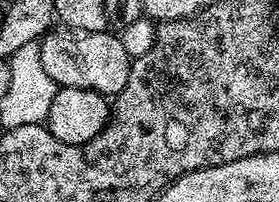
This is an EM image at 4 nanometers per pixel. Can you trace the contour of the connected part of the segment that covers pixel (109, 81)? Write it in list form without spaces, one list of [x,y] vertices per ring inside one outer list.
[[[55,27],[44,35],[38,46],[41,51],[41,67],[45,67],[45,75],[49,75],[49,79],[54,81],[56,86],[118,95],[125,83],[129,83],[133,58],[127,54],[125,43],[121,43],[121,39],[114,32],[86,33],[66,27]]]

